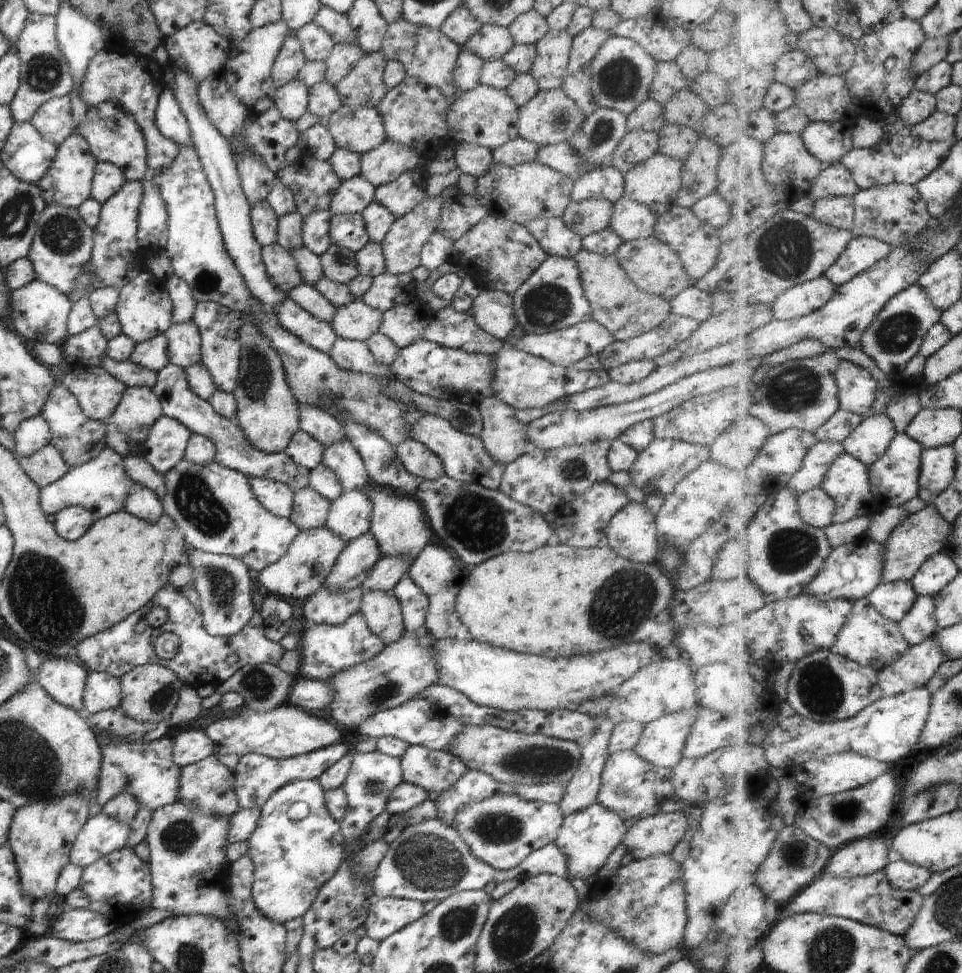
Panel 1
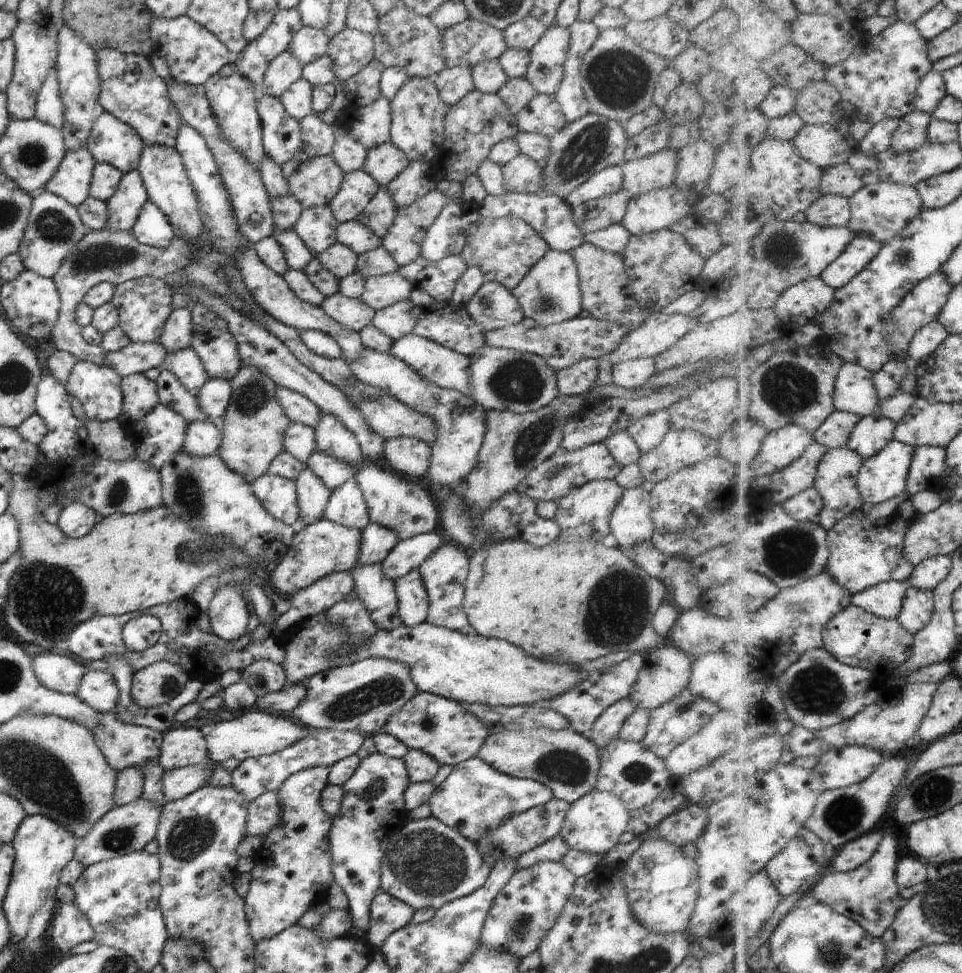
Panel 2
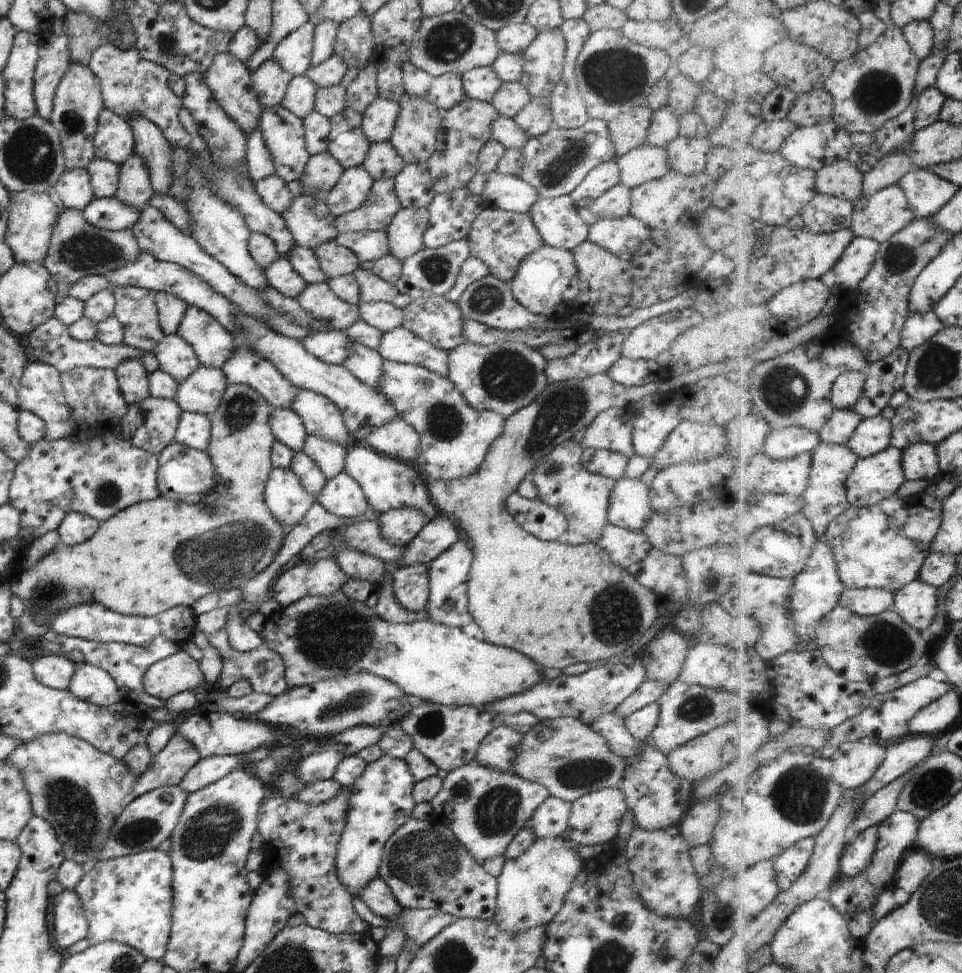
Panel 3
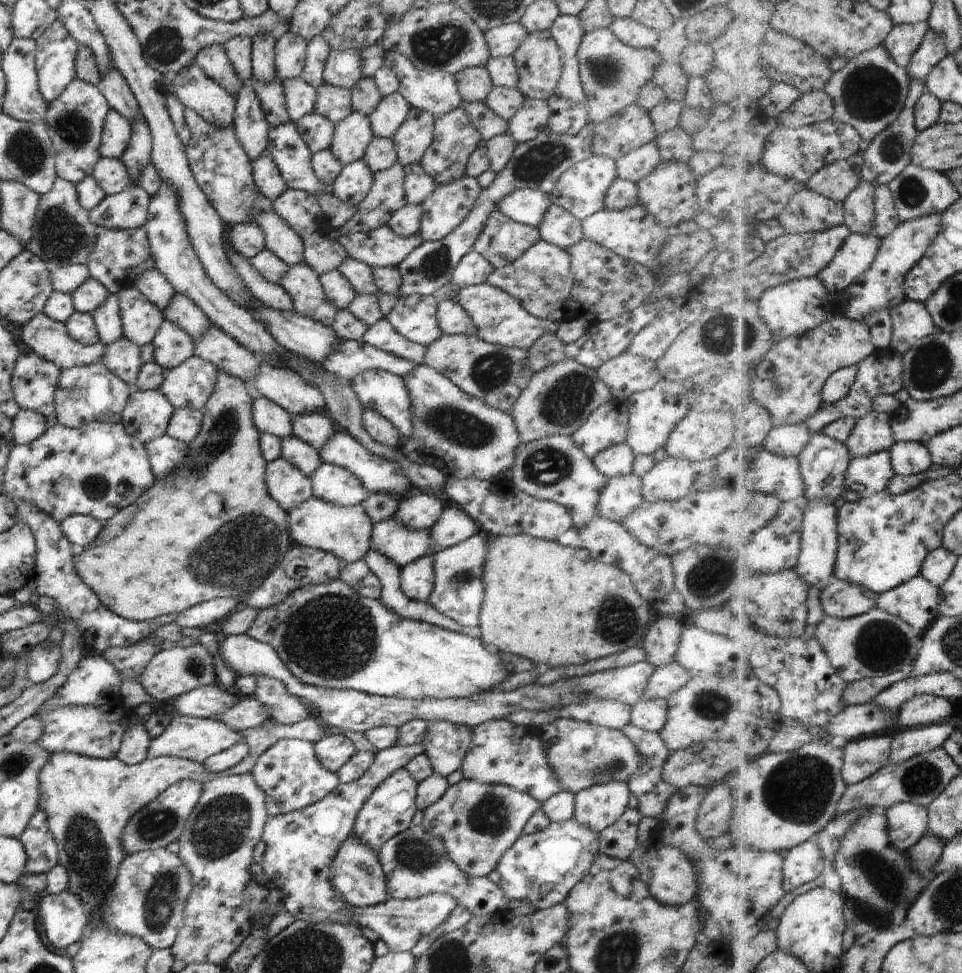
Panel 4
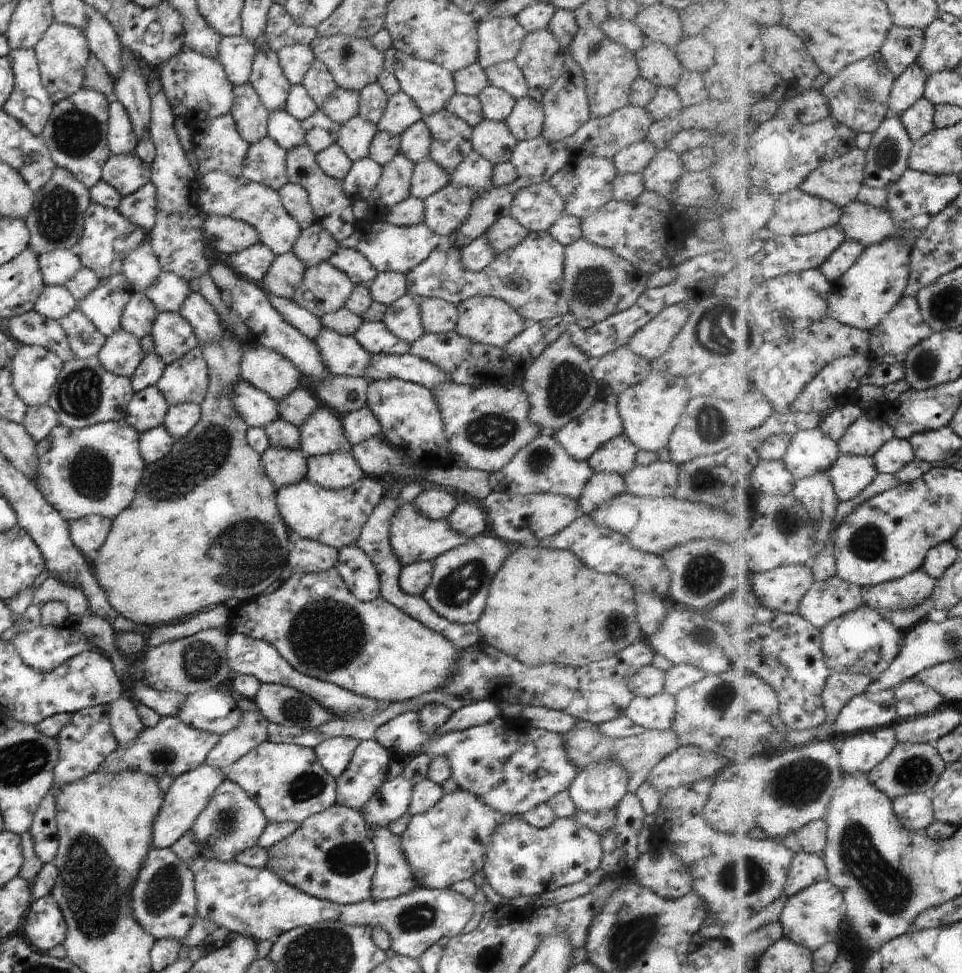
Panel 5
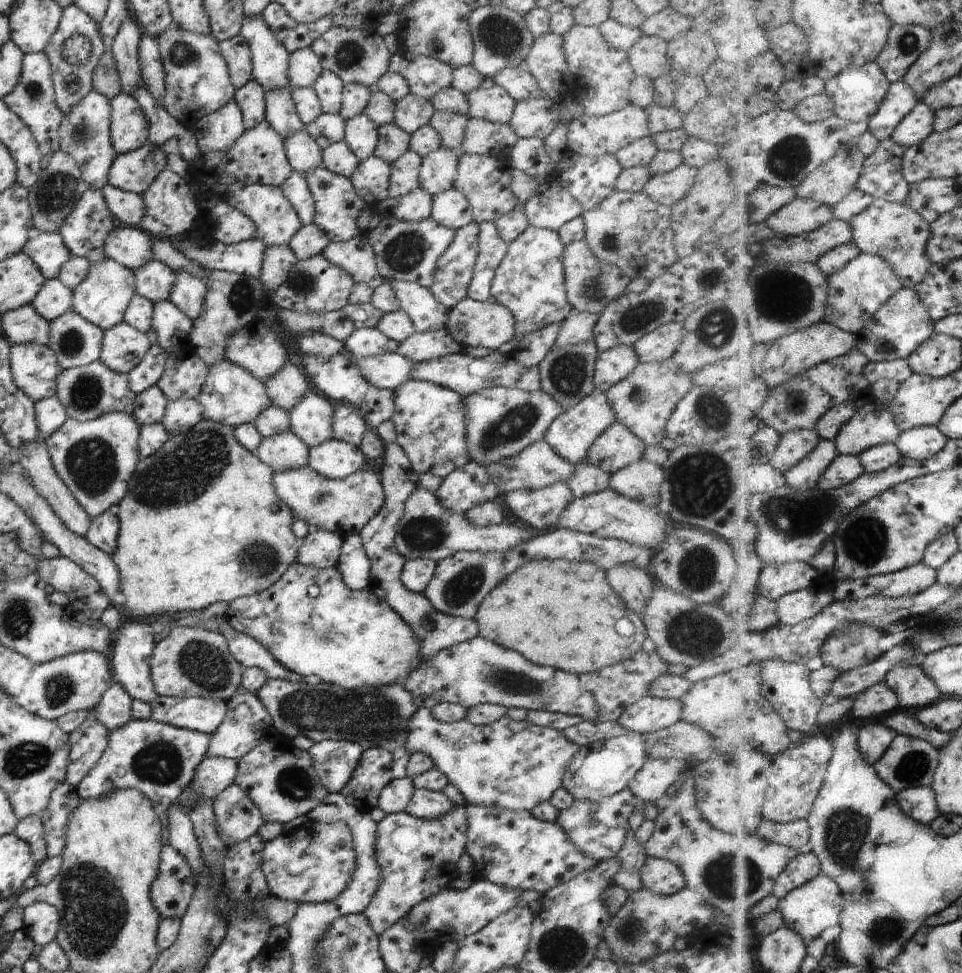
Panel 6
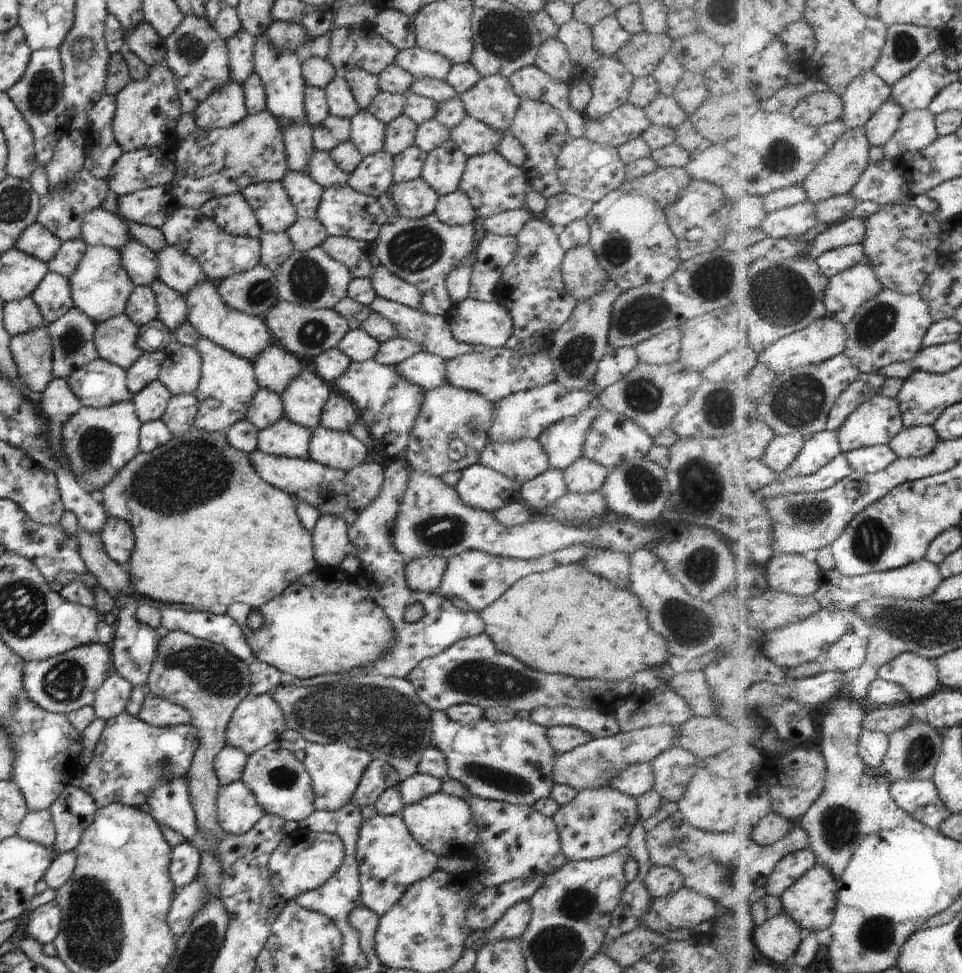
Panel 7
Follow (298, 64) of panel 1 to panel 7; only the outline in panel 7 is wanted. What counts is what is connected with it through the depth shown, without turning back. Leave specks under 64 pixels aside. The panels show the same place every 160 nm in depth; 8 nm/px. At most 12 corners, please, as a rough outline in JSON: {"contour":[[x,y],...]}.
{"contour":[[315,149],[300,171],[320,187],[348,185],[328,151]]}

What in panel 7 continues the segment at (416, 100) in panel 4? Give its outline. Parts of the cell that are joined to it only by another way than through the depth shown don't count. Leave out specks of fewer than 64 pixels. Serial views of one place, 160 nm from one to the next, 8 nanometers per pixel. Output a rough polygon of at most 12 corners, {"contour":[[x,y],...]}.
{"contour":[[413,47],[399,51],[394,64],[414,78],[446,81],[452,62]]}

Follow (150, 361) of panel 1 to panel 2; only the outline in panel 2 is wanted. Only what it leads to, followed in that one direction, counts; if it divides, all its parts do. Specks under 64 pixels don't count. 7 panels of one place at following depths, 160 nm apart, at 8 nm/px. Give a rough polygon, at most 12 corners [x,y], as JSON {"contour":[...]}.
{"contour":[[158,341],[130,343],[106,353],[121,377],[161,368],[167,350]]}

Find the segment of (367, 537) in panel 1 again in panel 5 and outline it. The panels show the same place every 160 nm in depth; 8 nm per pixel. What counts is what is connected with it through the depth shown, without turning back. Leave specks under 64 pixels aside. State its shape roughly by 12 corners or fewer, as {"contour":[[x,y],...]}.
{"contour":[[440,488],[424,490],[413,501],[418,514],[447,520],[458,506]]}

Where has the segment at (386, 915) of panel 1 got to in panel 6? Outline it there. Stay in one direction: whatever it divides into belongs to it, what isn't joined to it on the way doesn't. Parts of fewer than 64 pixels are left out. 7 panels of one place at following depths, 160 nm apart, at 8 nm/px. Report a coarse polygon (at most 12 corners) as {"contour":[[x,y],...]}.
{"contour":[[308,822],[266,842],[271,894],[330,902],[356,868],[346,824]]}

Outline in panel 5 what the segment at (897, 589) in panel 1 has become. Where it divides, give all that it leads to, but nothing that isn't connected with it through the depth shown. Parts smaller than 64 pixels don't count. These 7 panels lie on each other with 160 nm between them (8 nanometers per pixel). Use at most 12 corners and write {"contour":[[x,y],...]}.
{"contour":[[838,576],[817,581],[798,614],[824,630],[867,605],[862,588]]}

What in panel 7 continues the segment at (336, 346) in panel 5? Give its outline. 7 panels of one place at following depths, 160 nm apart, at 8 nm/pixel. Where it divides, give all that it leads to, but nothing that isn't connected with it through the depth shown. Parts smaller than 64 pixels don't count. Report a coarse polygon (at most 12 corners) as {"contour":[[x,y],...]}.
{"contour":[[417,353],[393,368],[424,392],[446,383],[445,361]]}

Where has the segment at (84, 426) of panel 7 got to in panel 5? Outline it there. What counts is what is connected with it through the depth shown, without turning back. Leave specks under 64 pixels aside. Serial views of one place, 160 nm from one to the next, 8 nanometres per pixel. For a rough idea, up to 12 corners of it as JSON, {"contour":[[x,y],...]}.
{"contour":[[125,420],[58,425],[38,482],[68,522],[114,519],[146,464]]}

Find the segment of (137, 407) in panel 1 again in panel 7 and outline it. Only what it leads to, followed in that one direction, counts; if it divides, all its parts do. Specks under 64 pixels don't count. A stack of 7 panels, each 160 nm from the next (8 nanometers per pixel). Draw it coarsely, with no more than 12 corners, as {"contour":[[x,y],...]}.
{"contour":[[124,314],[98,323],[99,359],[128,371],[144,353]]}

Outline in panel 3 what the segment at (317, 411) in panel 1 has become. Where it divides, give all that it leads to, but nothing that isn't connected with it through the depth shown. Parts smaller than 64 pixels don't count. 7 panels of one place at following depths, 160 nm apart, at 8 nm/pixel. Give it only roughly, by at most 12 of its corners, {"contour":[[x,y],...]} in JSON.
{"contour":[[235,348],[221,368],[274,409],[290,409],[299,388],[266,358]]}

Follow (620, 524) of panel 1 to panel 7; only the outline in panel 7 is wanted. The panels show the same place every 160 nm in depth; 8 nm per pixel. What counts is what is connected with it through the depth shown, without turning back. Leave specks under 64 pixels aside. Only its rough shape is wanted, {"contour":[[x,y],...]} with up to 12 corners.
{"contour":[[582,456],[563,471],[568,491],[598,493],[612,468]]}

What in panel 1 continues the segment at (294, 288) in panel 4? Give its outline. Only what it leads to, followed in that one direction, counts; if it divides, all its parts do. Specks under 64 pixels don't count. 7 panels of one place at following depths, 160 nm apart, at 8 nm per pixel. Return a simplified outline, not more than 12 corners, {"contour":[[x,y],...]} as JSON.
{"contour":[[353,299],[336,307],[334,333],[366,341],[379,332],[383,313]]}

